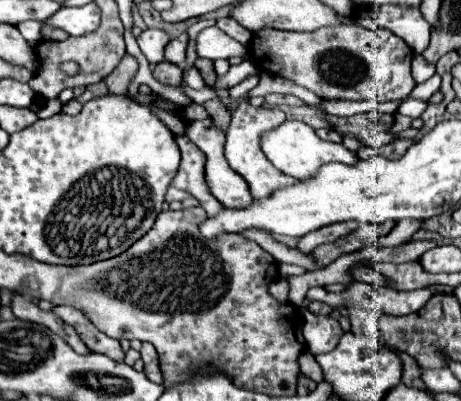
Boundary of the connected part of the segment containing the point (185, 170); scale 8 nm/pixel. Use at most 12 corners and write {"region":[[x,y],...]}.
{"region":[[176,136],[182,160],[172,186],[198,198],[208,216],[222,204],[204,180],[204,154]]}

